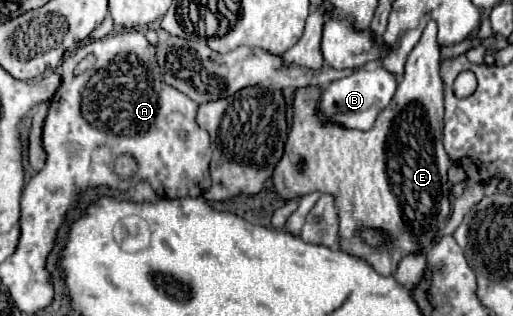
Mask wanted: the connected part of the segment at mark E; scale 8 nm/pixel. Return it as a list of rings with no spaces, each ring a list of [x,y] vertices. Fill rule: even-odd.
[[[430,20],[422,32],[420,42],[414,46],[408,58],[414,58],[406,62],[404,80],[400,80],[398,90],[392,98],[392,102],[378,114],[374,126],[366,132],[362,130],[350,130],[342,128],[342,124],[326,122],[322,116],[318,116],[318,100],[322,96],[322,88],[306,86],[298,88],[294,92],[292,108],[292,126],[286,136],[286,148],[282,154],[282,160],[274,168],[274,188],[282,200],[290,200],[294,196],[304,196],[308,192],[328,192],[336,198],[338,216],[340,216],[340,236],[346,238],[342,244],[342,250],[364,258],[370,262],[380,274],[392,274],[400,256],[404,252],[416,252],[416,250],[428,250],[432,248],[432,236],[434,232],[444,226],[444,222],[450,216],[450,188],[446,180],[446,170],[450,168],[450,158],[444,152],[442,146],[442,78],[440,78],[440,46],[436,42],[438,28],[434,20]],[[370,226],[370,228],[382,228],[390,236],[390,246],[384,248],[372,248],[362,242],[358,236],[358,230]]]

